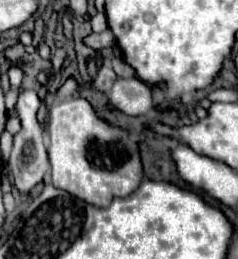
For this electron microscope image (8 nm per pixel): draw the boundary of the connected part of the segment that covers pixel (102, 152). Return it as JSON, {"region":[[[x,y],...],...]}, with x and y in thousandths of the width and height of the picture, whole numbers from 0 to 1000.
{"region":[[[349,375],[223,405],[206,429],[197,498],[197,591],[231,722],[324,753],[399,799],[450,799],[475,761],[534,761],[584,722],[601,645],[576,544],[550,544],[517,498],[458,490],[441,467],[424,467],[374,390]]]}

